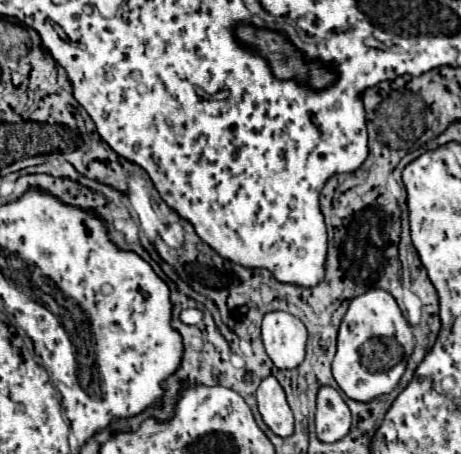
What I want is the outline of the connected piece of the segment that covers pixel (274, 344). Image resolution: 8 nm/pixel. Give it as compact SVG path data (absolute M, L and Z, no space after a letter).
M268 312L262 320L262 340L278 368L296 368L304 360L306 326L292 314Z

